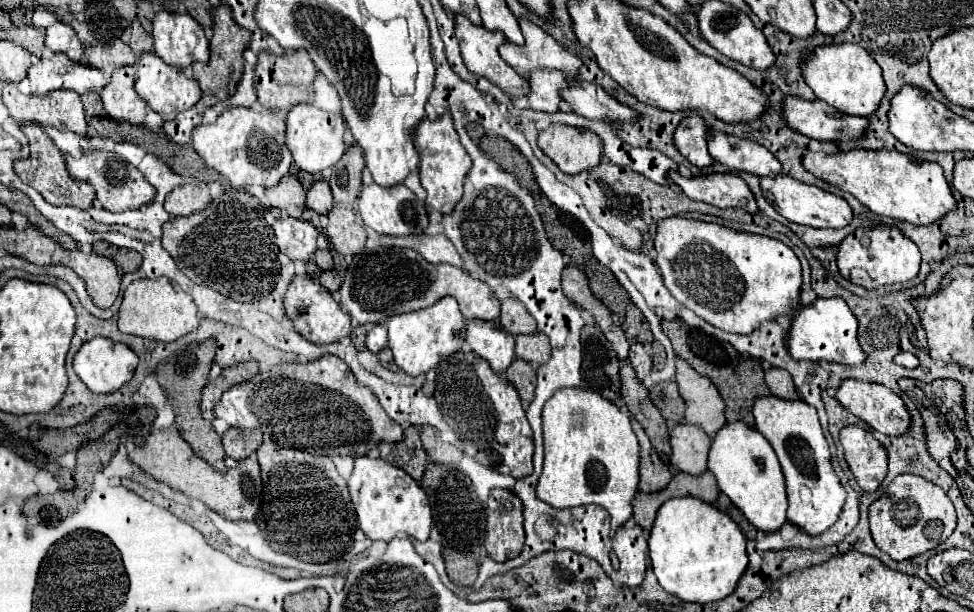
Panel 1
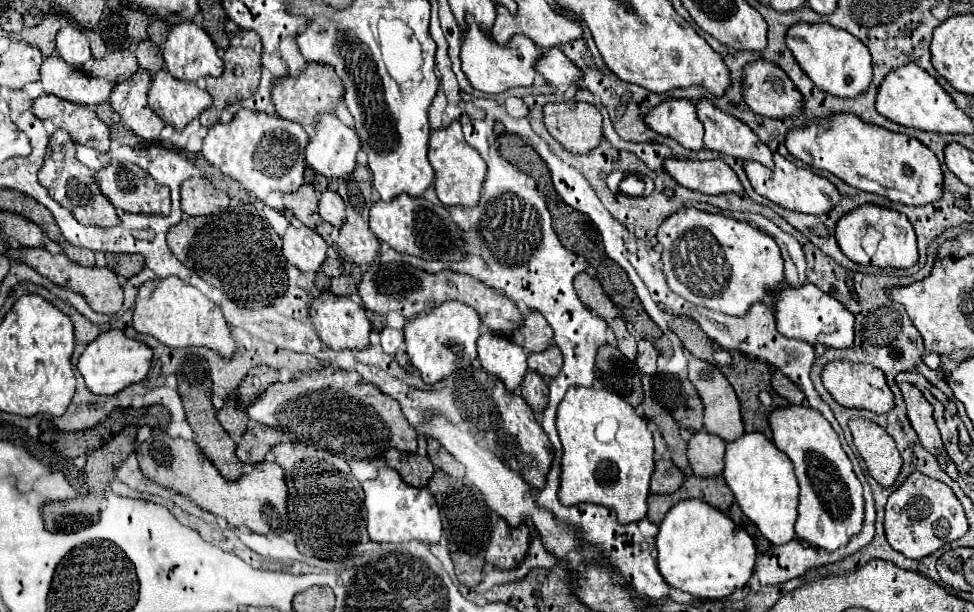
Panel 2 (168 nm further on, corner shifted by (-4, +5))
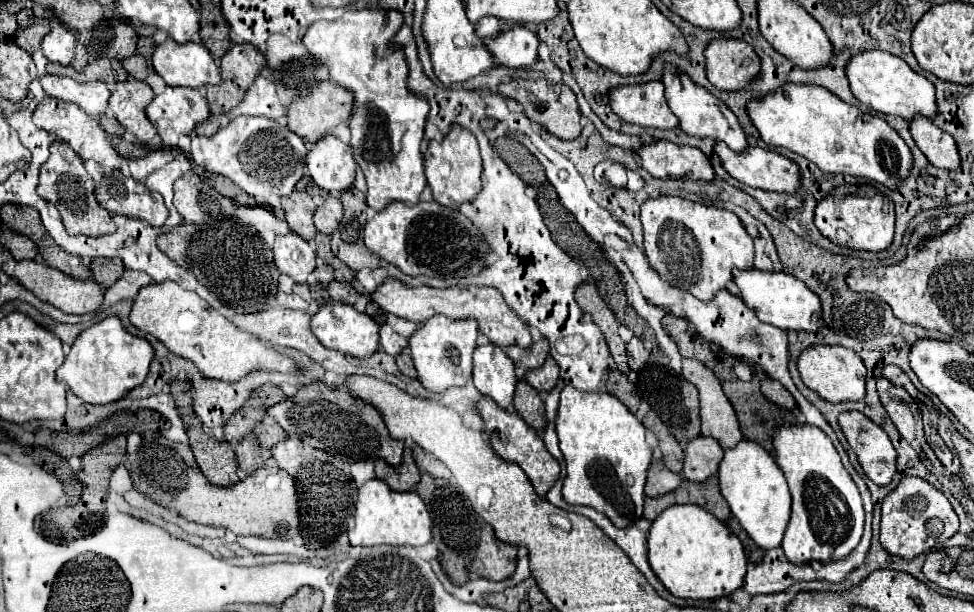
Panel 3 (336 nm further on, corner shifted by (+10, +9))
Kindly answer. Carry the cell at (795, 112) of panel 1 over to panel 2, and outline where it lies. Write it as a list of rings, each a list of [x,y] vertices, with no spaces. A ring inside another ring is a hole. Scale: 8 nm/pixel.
[[[754,61],[744,67],[744,99],[748,107],[764,117],[786,119],[798,115],[804,107],[804,97],[788,75],[774,63]]]

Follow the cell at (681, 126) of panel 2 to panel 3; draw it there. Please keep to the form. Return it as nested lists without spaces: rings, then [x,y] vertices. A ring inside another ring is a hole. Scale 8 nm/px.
[[[662,81],[618,85],[612,87],[608,95],[612,111],[628,123],[658,129],[672,129],[678,125],[678,117],[666,103]]]

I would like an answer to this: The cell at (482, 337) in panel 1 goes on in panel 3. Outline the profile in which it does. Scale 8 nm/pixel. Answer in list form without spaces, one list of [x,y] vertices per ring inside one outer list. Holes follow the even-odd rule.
[[[490,343],[474,351],[472,379],[480,395],[494,399],[500,407],[508,409],[516,389],[516,373],[514,363],[510,363],[510,357],[502,347],[494,347]]]

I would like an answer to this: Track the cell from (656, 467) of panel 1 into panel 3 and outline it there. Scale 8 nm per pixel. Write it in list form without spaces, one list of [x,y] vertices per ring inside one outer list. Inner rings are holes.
[[[654,461],[648,471],[648,483],[646,483],[646,495],[658,497],[666,495],[674,489],[678,489],[682,483],[682,477],[678,473],[672,473],[662,461]]]

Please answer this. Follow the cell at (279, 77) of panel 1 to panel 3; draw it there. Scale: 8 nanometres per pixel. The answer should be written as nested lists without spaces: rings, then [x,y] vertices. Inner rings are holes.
[[[328,81],[320,83],[318,87],[314,85],[308,97],[298,97],[290,105],[288,129],[294,131],[296,135],[300,135],[302,139],[308,139],[308,145],[318,143],[318,139],[322,139],[324,135],[332,133],[334,127],[338,127],[340,123],[350,119],[352,107],[354,107],[354,95],[348,89],[344,89],[340,85],[332,85]]]

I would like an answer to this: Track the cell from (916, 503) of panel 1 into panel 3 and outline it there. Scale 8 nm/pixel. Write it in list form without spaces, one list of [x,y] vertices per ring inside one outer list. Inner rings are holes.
[[[904,477],[900,485],[884,499],[882,503],[882,525],[880,525],[880,543],[890,555],[902,559],[914,559],[920,553],[930,551],[938,543],[950,539],[958,531],[958,517],[946,499],[936,487],[920,477]]]

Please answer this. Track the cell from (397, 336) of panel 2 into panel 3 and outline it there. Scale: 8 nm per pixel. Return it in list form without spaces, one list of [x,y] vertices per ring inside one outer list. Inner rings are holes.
[[[386,323],[386,325],[382,325],[382,329],[380,329],[380,347],[382,347],[382,351],[386,351],[388,355],[396,357],[396,355],[400,355],[402,351],[408,349],[408,341],[406,341],[404,337],[400,337],[398,333],[394,333],[394,329]]]

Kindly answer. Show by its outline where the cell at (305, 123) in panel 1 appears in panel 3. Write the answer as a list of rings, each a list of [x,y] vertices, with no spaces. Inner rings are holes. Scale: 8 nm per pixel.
[[[326,135],[324,139],[318,141],[318,145],[312,145],[312,149],[306,155],[306,165],[310,171],[310,177],[314,179],[314,183],[328,191],[328,193],[344,193],[354,185],[356,179],[356,161],[352,157],[352,151],[346,143],[342,143],[338,137],[334,135]]]

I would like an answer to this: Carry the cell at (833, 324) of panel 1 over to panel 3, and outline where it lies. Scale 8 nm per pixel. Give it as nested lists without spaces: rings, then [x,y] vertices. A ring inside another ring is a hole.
[[[734,269],[734,283],[740,289],[740,297],[746,307],[750,307],[762,323],[770,323],[778,329],[794,329],[794,331],[818,331],[822,325],[822,307],[818,295],[814,295],[800,279],[776,273],[776,271],[760,271],[760,269]]]

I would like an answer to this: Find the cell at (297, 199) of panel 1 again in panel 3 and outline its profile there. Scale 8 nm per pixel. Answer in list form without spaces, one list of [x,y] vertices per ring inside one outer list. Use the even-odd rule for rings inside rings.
[[[294,191],[294,195],[282,197],[282,209],[286,211],[286,221],[294,233],[306,241],[312,241],[316,237],[318,231],[312,221],[316,203],[306,191]]]

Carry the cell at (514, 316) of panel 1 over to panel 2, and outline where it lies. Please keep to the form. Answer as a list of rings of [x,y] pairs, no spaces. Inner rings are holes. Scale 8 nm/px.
[[[530,311],[528,315],[524,315],[522,327],[512,333],[512,341],[524,347],[528,353],[544,351],[548,345],[554,343],[552,329],[548,327],[548,321],[538,311]]]

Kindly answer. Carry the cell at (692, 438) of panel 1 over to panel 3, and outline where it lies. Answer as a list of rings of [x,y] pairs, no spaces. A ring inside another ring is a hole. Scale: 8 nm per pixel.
[[[700,437],[692,439],[686,447],[686,457],[684,457],[684,477],[688,481],[706,481],[708,477],[718,473],[718,465],[722,461],[724,449],[716,439],[710,437]]]

